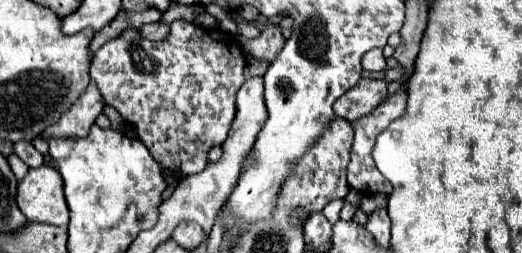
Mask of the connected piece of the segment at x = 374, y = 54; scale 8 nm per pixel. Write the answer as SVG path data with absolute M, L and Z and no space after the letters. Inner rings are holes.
M372 49L362 57L362 67L368 71L382 71L386 67L386 59L382 55L382 49Z

